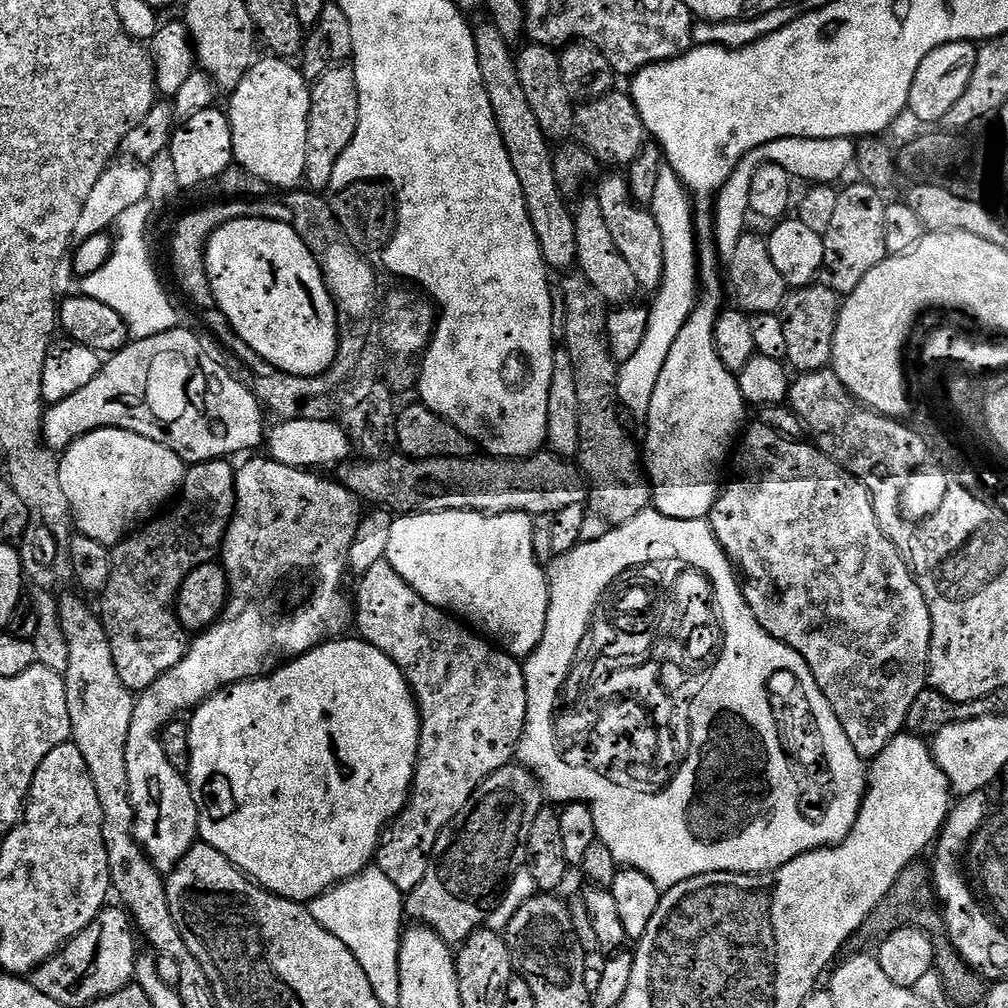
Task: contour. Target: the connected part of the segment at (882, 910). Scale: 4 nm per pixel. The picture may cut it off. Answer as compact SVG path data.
M913 862L906 870L902 870L902 874L894 882L890 894L886 894L886 898L882 898L880 905L872 911L870 918L866 918L866 922L861 926L858 933L859 939L879 942L890 934L894 934L894 930L920 928L931 936L932 944L936 947L938 959L934 970L942 978L944 989L950 999L957 1002L963 1002L963 1000L983 1001L986 995L986 981L966 963L958 950L954 950L944 925L942 909L936 898L936 890L932 886L932 873L929 865L920 863Z

